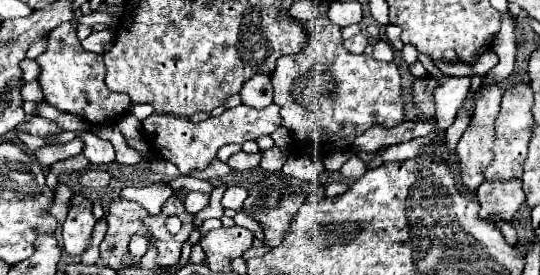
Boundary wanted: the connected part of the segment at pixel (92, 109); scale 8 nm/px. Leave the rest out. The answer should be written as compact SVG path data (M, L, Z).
M70 22L60 24L50 32L48 48L44 54L36 58L40 66L40 86L44 92L44 100L68 114L74 114L82 120L86 120L90 126L114 126L122 120L130 106L130 96L110 92L104 84L104 60L100 54L86 52L76 38L76 26Z

